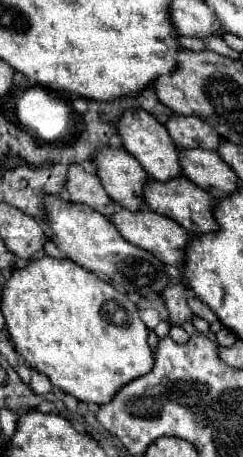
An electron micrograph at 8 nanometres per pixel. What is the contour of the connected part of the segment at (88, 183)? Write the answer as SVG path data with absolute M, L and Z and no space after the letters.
M71 165L67 175L67 191L73 203L89 205L91 209L103 213L105 217L111 217L117 207L115 201L107 195L103 189L101 179L95 173L89 173L83 169L83 165Z

